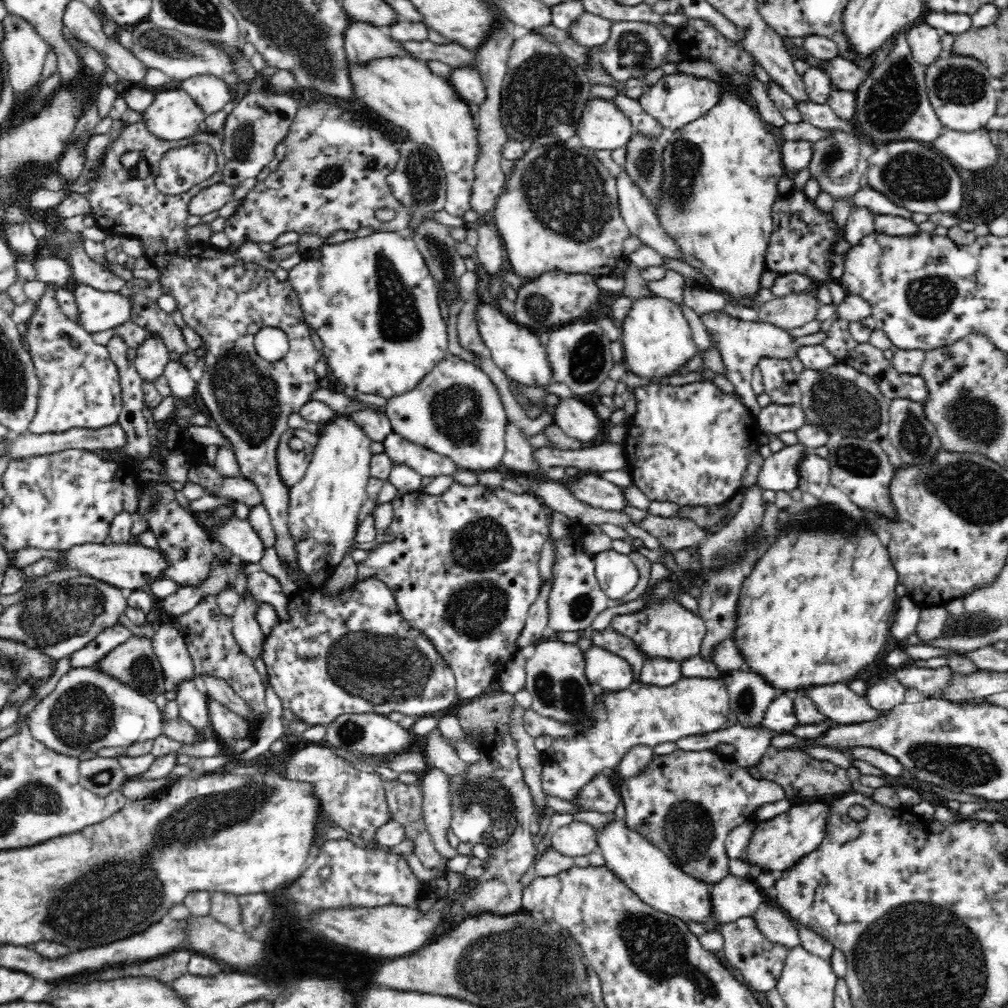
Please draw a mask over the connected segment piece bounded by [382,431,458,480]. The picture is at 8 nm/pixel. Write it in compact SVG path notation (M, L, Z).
M394 431L383 438L382 445L384 445L383 452L393 465L406 465L432 480L442 475L452 476L458 470L458 466L451 458L407 441Z

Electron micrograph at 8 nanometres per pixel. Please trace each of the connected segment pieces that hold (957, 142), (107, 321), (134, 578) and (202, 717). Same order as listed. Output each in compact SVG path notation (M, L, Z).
M986 127L975 132L958 133L944 129L936 141L928 144L953 166L964 170L980 170L995 166L999 160L999 148L992 144Z
M86 284L72 286L78 316L75 324L87 333L99 333L120 326L130 318L132 303L119 292L102 292Z
M136 541L122 544L96 543L75 546L65 552L65 559L68 567L78 568L80 573L90 574L116 588L132 591L150 588L154 582L164 579L166 570L170 568L170 559L166 556L166 552L160 551L159 547L144 546Z
M192 681L185 682L185 685L180 686L176 692L175 701L178 703L179 716L188 721L188 724L196 731L196 738L188 743L188 746L201 743L206 739L216 738L216 732L209 719L208 704L210 698L208 695L199 692Z

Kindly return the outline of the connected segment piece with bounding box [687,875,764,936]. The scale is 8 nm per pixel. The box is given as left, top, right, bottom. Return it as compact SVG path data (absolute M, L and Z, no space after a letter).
M732 875L725 876L720 882L714 883L709 887L710 893L710 920L704 924L701 920L692 920L688 922L688 928L696 935L704 934L708 927L712 925L722 926L729 922L734 922L738 918L744 918L746 915L753 916L756 909L763 903L764 893L760 891L759 886L754 885L752 877L736 877Z

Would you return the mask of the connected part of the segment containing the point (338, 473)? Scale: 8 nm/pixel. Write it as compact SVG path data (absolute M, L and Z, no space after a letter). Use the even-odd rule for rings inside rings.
M337 415L325 425L322 425L318 433L318 442L315 446L312 460L302 480L288 488L287 528L290 533L290 541L294 541L295 559L302 573L309 578L316 570L328 568L331 571L342 564L344 554L357 542L358 514L364 504L366 484L370 478L370 438L366 433L348 418Z

